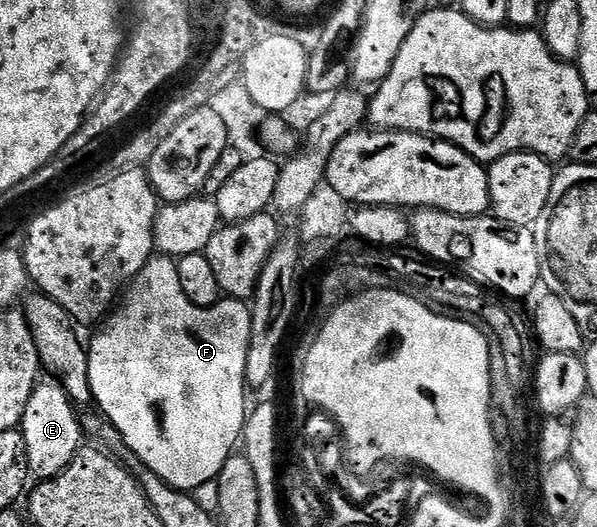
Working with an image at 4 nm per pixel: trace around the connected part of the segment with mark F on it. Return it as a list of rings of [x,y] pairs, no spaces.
[[[160,254],[151,257],[144,265],[144,269],[140,269],[138,276],[130,280],[125,288],[124,298],[117,304],[117,307],[113,314],[101,324],[102,332],[91,343],[90,341],[88,343],[88,381],[93,402],[97,409],[99,407],[103,411],[101,414],[104,416],[105,422],[115,427],[120,433],[120,437],[124,437],[128,449],[132,449],[132,453],[136,453],[136,457],[140,457],[140,461],[144,461],[144,465],[148,465],[148,469],[152,469],[152,473],[156,473],[161,479],[168,481],[168,485],[172,485],[177,491],[197,492],[198,487],[204,485],[205,482],[217,480],[220,469],[224,469],[224,461],[228,461],[228,457],[235,454],[242,437],[242,430],[246,427],[248,414],[246,362],[248,361],[248,345],[252,333],[251,308],[243,300],[229,297],[223,298],[212,307],[192,305],[192,301],[188,301],[188,297],[184,297],[184,289],[180,289],[180,273],[177,262]]]

